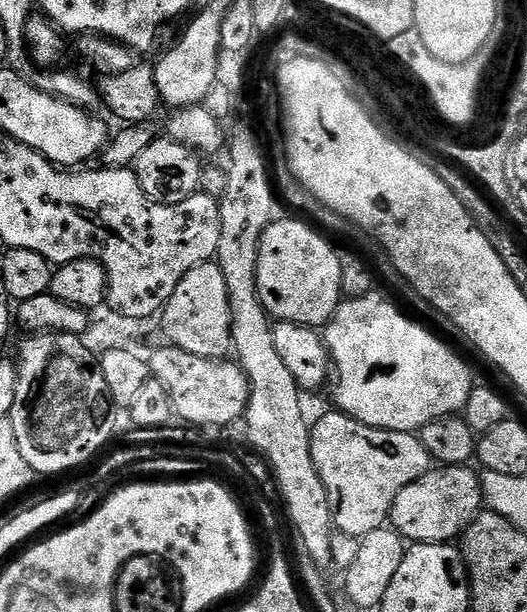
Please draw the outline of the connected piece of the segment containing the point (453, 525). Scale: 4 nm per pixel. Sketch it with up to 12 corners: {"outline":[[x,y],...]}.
{"outline":[[438,465],[400,489],[389,526],[457,540],[484,507],[477,470]]}

